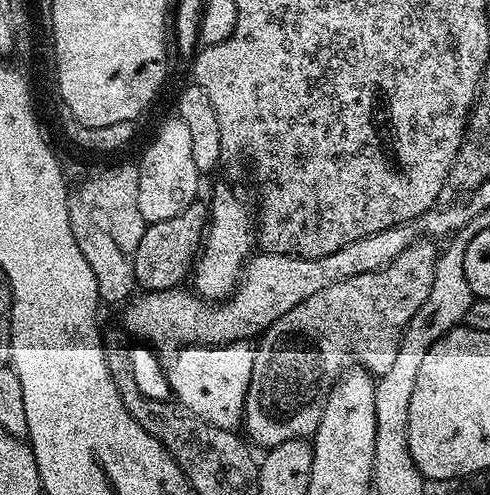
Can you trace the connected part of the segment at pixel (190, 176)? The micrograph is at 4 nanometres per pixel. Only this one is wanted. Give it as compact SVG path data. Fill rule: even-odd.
M172 118L157 132L157 137L145 148L145 153L139 159L139 214L143 214L146 224L163 222L163 218L175 218L187 206L191 206L198 199L197 183L203 180L202 173L195 166L195 158L191 151L191 133L187 130L187 122L179 118Z

